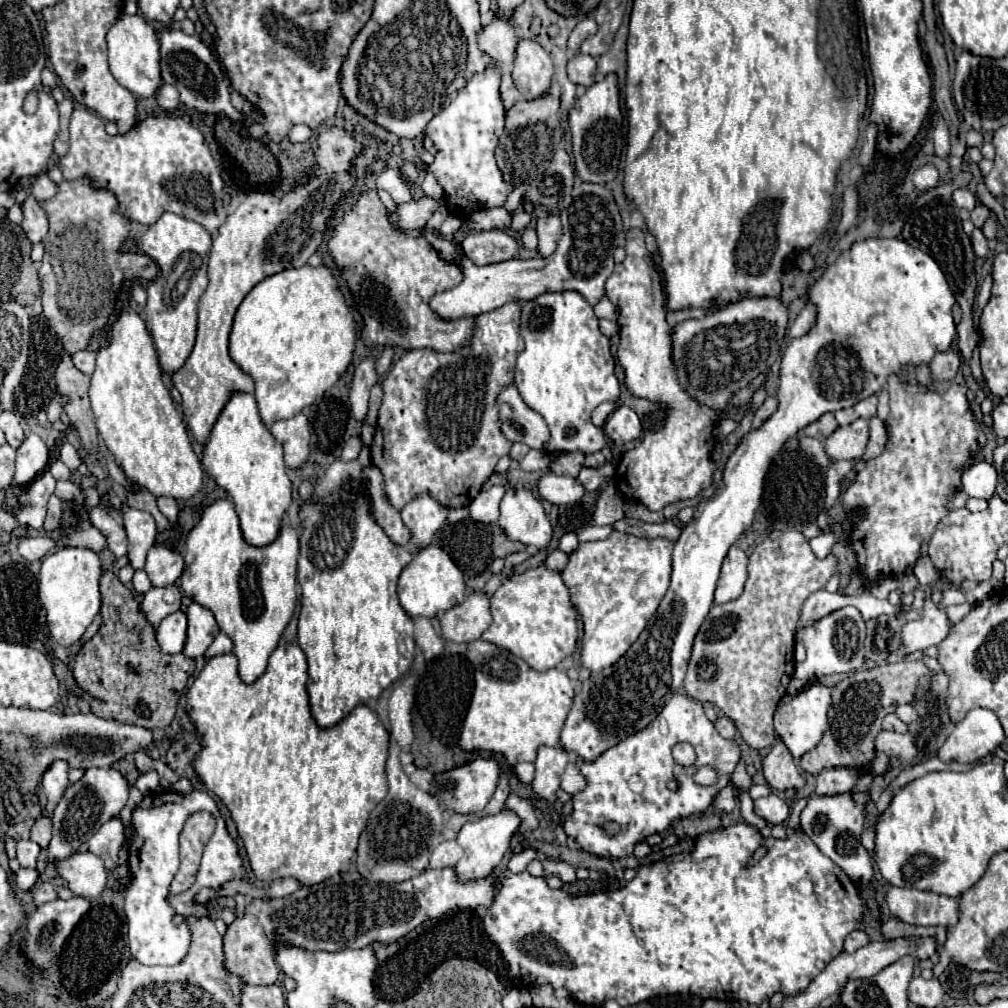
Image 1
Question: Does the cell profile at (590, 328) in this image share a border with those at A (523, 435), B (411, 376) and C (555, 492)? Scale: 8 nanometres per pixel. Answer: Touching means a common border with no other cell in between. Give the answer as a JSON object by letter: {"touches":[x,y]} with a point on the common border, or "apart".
{"A":{"touches":[535,412]},"B":{"touches":[523,343]},"C":"apart"}

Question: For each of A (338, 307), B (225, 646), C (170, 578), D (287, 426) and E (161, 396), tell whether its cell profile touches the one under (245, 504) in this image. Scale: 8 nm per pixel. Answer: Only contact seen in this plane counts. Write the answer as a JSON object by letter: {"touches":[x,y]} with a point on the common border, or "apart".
{"A":{"touches":[259,413]},"B":"apart","C":"apart","D":{"touches":[282,447]},"E":{"touches":[203,469]}}

